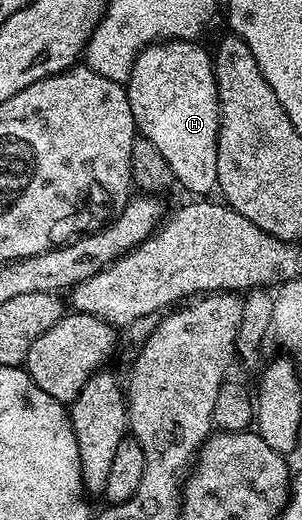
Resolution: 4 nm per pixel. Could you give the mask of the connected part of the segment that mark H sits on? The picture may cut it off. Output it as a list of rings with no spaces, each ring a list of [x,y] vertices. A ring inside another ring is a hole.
[[[169,39],[166,41],[152,41],[144,47],[133,61],[131,75],[127,78],[126,88],[129,97],[129,109],[133,109],[133,121],[135,122],[138,134],[148,139],[160,151],[161,157],[169,165],[171,174],[176,184],[180,183],[187,191],[192,191],[192,196],[207,197],[210,191],[214,192],[217,187],[217,141],[219,140],[219,94],[217,93],[217,81],[215,80],[215,64],[210,50],[198,47],[198,42],[190,39]]]

